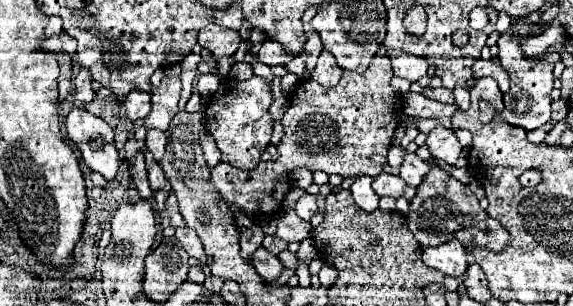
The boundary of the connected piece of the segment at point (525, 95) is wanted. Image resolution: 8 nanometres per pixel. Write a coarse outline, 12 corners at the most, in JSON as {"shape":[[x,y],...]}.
{"shape":[[501,34],[499,62],[511,76],[501,116],[535,130],[551,118],[553,64],[525,58]]}

